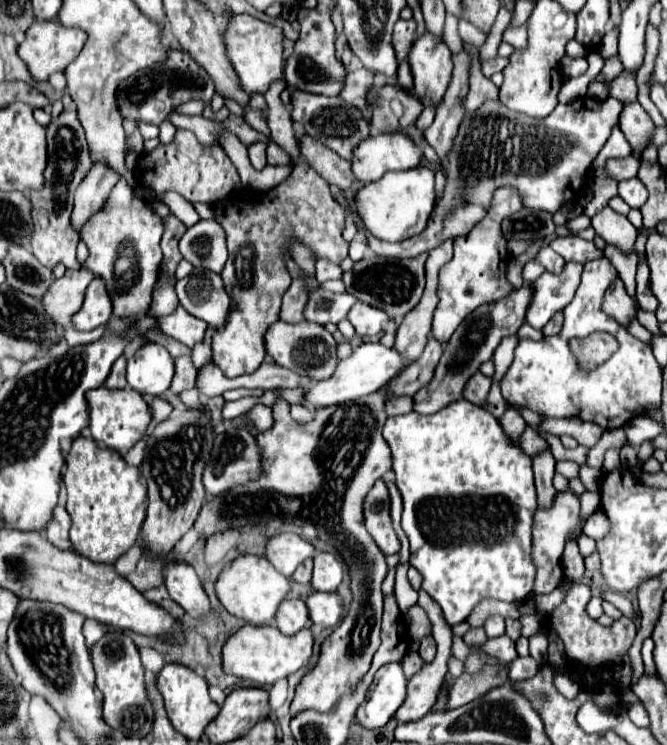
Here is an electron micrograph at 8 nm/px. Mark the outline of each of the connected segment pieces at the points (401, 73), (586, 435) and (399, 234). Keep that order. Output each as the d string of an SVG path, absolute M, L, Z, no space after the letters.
M407 60L398 67L398 85L404 87L404 89L408 89L408 91L414 89L414 85L412 85L412 74Z
M542 416L542 425L536 429L538 433L548 433L555 436L569 435L574 437L580 445L592 447L601 437L601 427L582 421L576 417L554 418Z
M422 165L414 171L390 171L390 175L384 175L378 183L364 185L364 189L356 195L356 211L370 233L374 233L380 241L404 241L424 231L434 201L434 173Z

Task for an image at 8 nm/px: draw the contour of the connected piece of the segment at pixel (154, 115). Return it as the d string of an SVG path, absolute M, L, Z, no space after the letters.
M170 49L166 63L148 67L146 71L138 71L136 75L124 79L118 85L116 105L124 119L130 119L136 123L160 125L178 105L186 103L188 99L198 97L208 103L212 99L212 95L214 95L214 83L206 75L206 71L202 71L202 67L198 67L194 63L194 59L190 59L190 55Z

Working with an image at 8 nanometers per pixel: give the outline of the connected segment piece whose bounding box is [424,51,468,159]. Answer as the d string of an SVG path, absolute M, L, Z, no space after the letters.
M462 51L454 59L454 73L450 87L436 109L434 123L424 131L426 141L436 149L440 159L444 159L452 147L458 125L464 117L462 97L468 93L468 53Z

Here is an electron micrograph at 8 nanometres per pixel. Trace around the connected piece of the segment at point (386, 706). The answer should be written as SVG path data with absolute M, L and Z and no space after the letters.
M388 663L374 675L366 703L358 707L358 721L366 729L384 727L406 701L408 679L402 673L402 663Z

